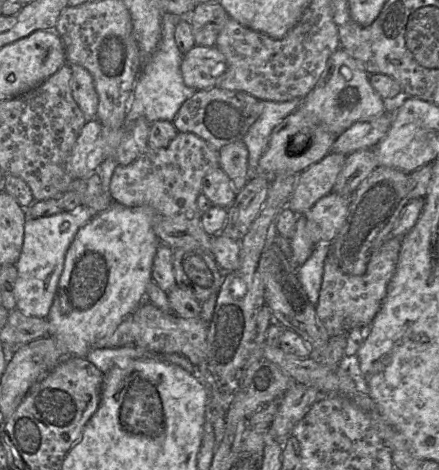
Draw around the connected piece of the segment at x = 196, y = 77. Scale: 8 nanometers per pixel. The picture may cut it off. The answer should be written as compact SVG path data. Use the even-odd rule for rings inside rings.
M195 45L182 58L180 69L185 85L196 90L214 87L226 69L225 61L215 46Z

